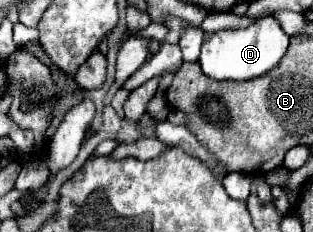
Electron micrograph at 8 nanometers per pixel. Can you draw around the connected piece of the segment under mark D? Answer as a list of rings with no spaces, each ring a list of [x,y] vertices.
[[[260,18],[256,24],[242,30],[222,30],[202,44],[198,64],[212,80],[252,80],[270,72],[286,54],[290,38],[282,26],[272,18]]]

